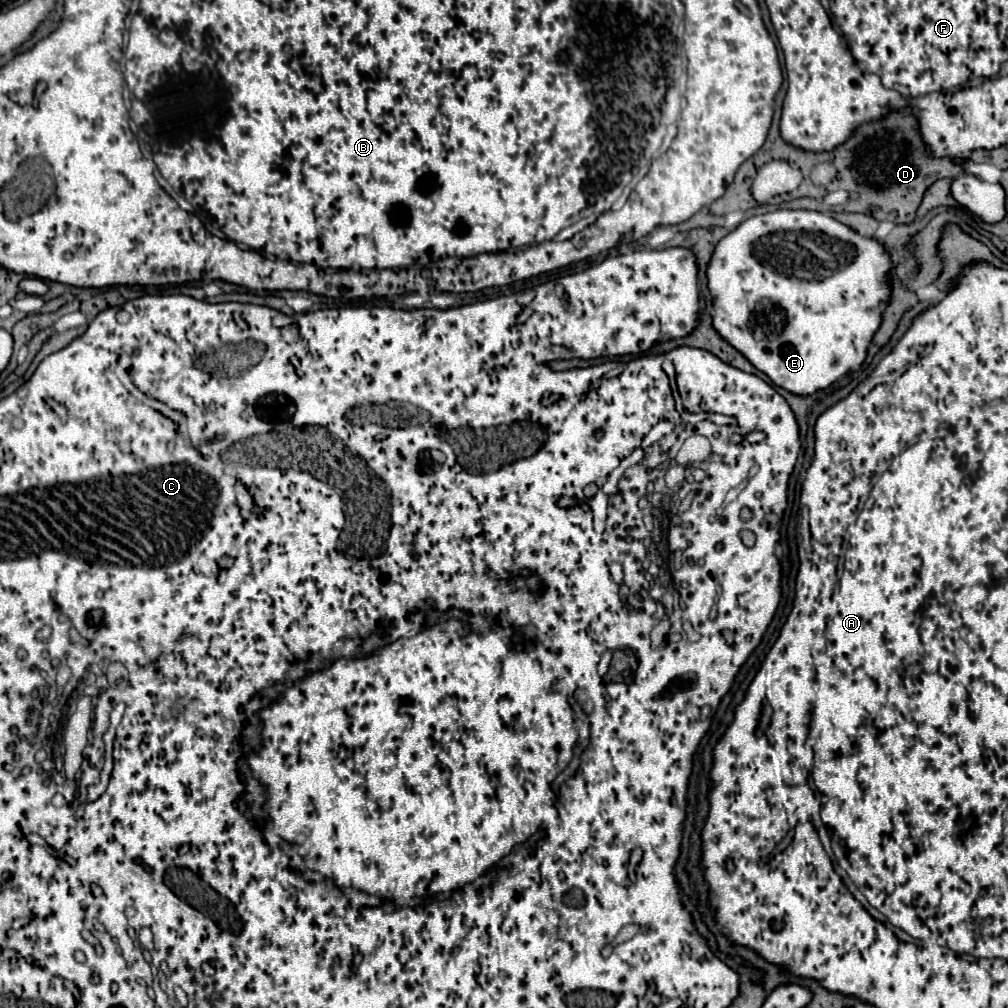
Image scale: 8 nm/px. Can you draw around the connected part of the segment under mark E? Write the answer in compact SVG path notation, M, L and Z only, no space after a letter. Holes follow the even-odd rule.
M774 210L752 216L718 242L708 266L708 288L714 294L714 328L776 386L796 396L810 396L860 368L866 360L868 346L890 304L890 272L894 266L880 240L858 234L830 214ZM764 300L778 304L784 318L774 308L758 308L758 302Z

